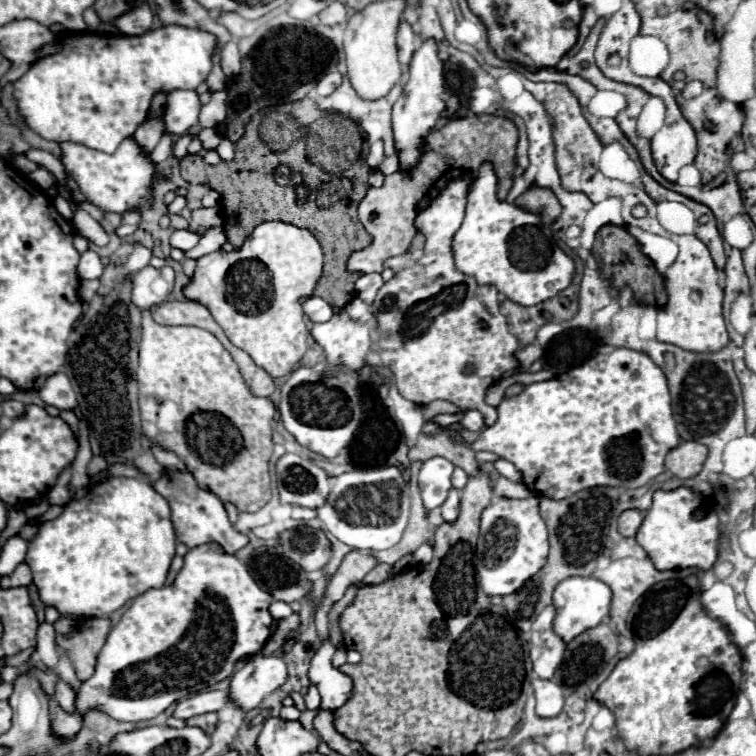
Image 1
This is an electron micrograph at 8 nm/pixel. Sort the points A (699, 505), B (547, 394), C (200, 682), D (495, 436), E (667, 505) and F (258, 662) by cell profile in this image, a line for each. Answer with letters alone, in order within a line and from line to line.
A E
B D
C
F

